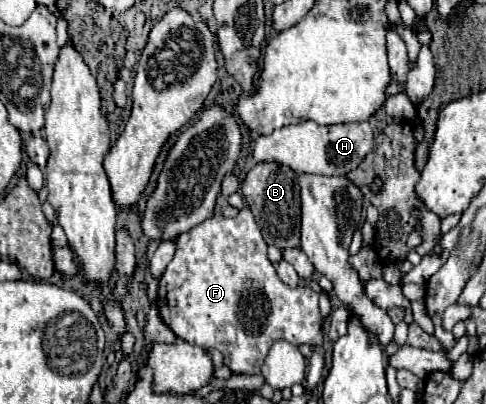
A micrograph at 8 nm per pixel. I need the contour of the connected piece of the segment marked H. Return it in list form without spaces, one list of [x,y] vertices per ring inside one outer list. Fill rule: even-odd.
[[[313,120],[277,128],[269,136],[259,136],[253,142],[255,162],[279,162],[293,168],[297,174],[325,174],[325,176],[345,176],[363,162],[363,158],[373,150],[373,130],[369,122],[319,126]]]

